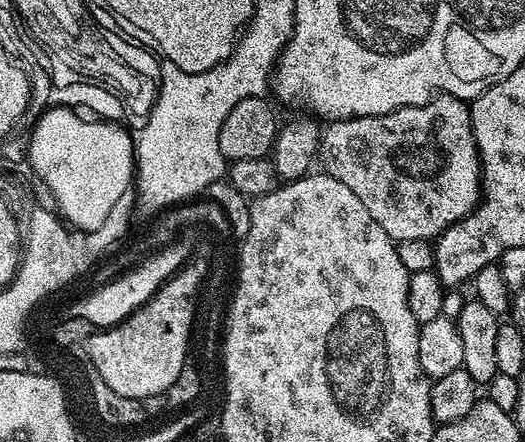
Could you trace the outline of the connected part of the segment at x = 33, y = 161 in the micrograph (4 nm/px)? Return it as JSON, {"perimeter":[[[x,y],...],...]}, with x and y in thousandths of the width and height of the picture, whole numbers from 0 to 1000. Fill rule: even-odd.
{"perimeter":[[[105,231],[95,233],[93,244],[82,244],[82,253],[55,283],[53,378],[65,385],[63,403],[72,403],[95,430],[97,446],[110,457],[109,484],[135,505],[143,523],[185,523],[232,441],[225,432],[225,405],[217,410],[221,294],[158,265],[154,253],[130,235]]]}

